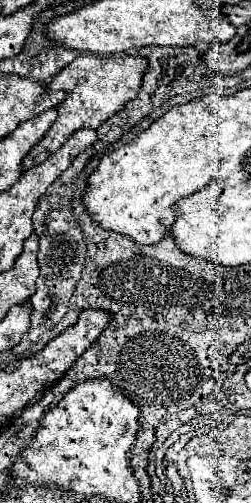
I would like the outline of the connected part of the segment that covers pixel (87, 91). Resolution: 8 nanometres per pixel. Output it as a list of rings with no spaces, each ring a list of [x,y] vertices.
[[[81,55],[73,59],[67,67],[63,67],[53,81],[47,85],[49,91],[67,91],[65,99],[59,103],[57,119],[53,121],[47,135],[25,155],[21,163],[21,171],[33,167],[33,163],[41,163],[53,151],[57,151],[77,129],[91,127],[97,129],[103,121],[113,117],[137,91],[141,89],[141,73],[145,73],[145,63],[135,57],[95,57]]]

